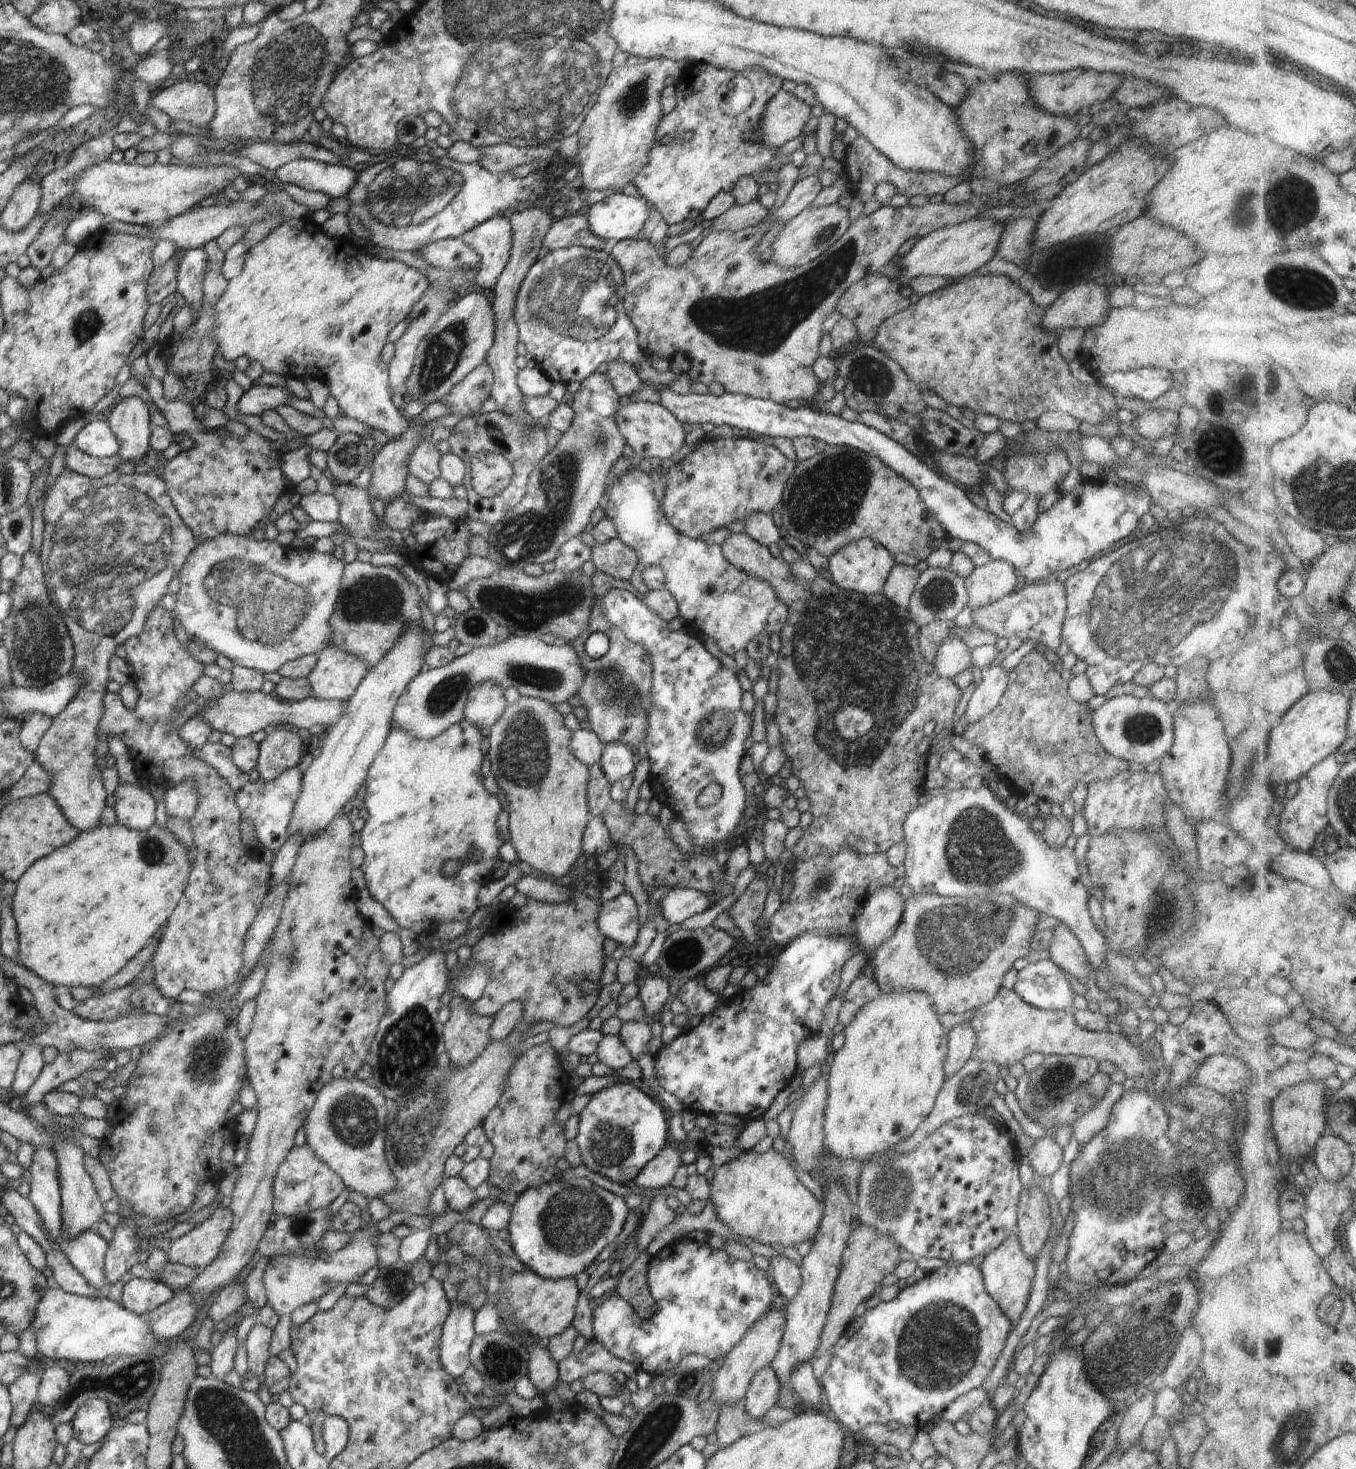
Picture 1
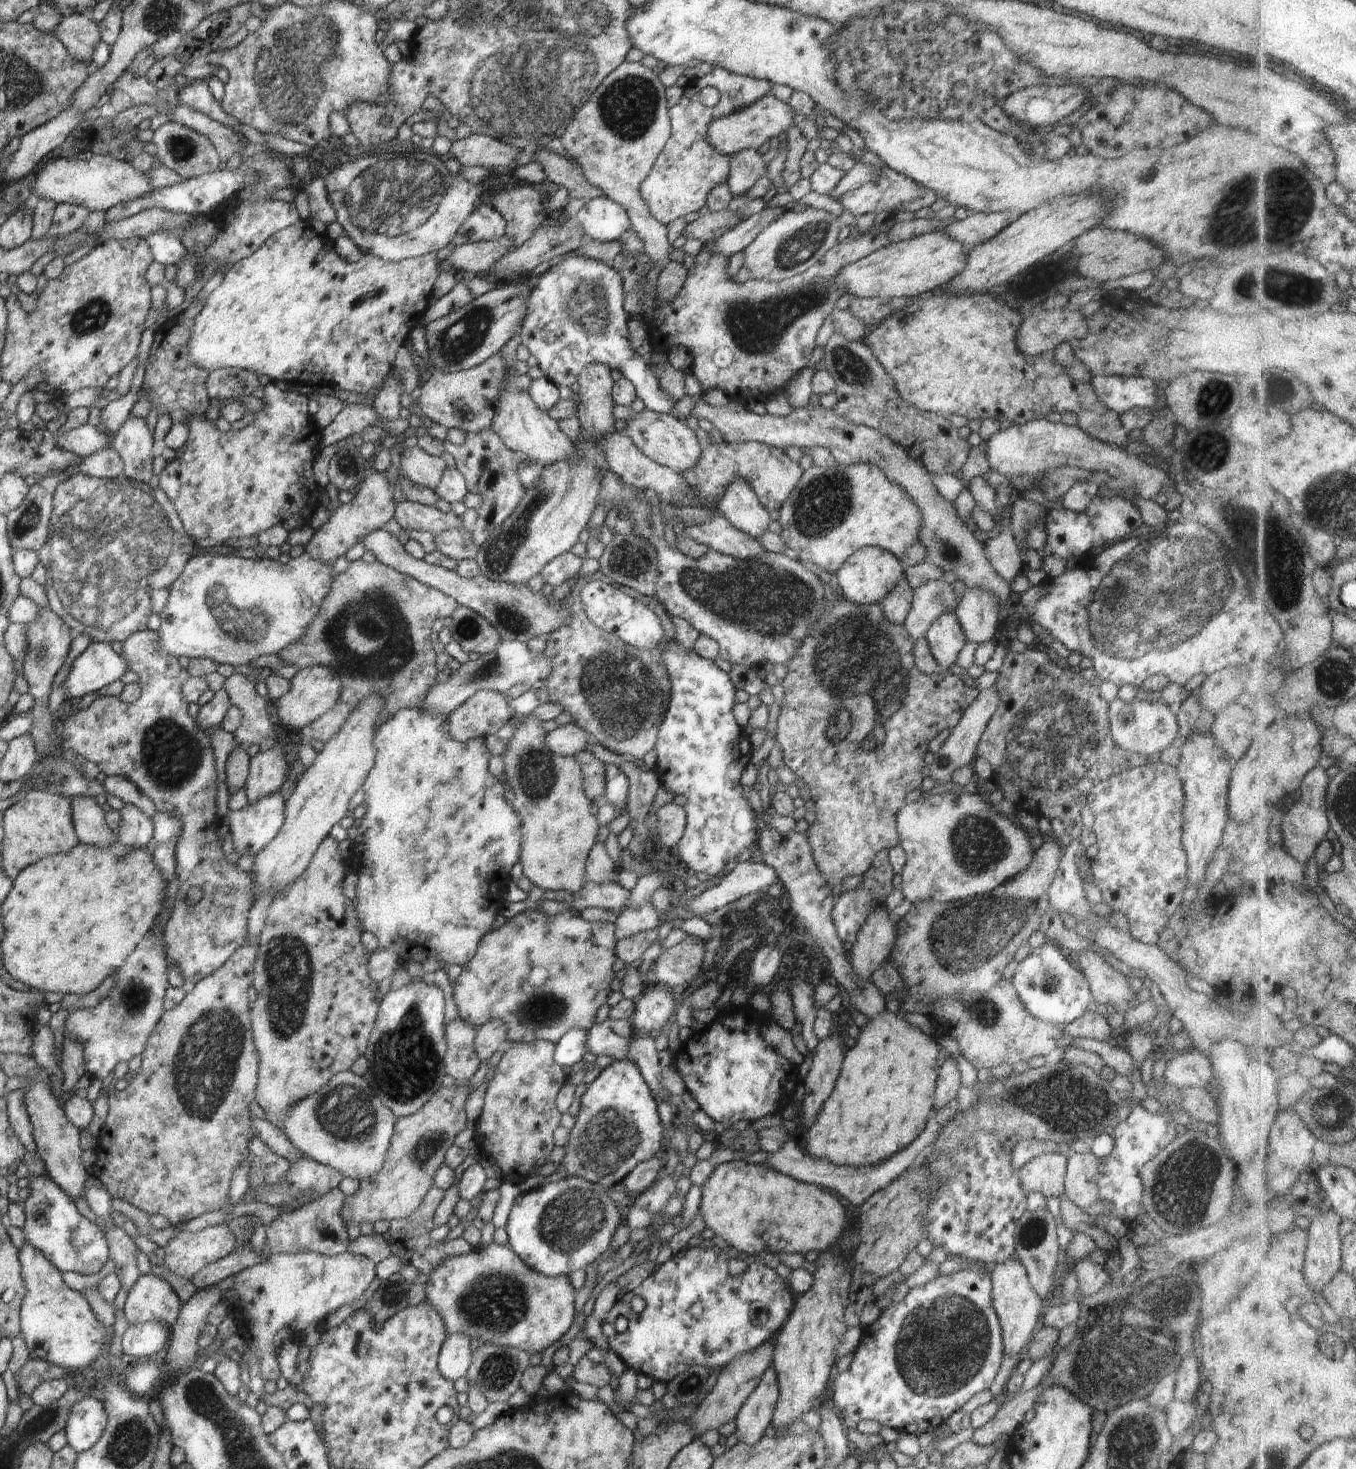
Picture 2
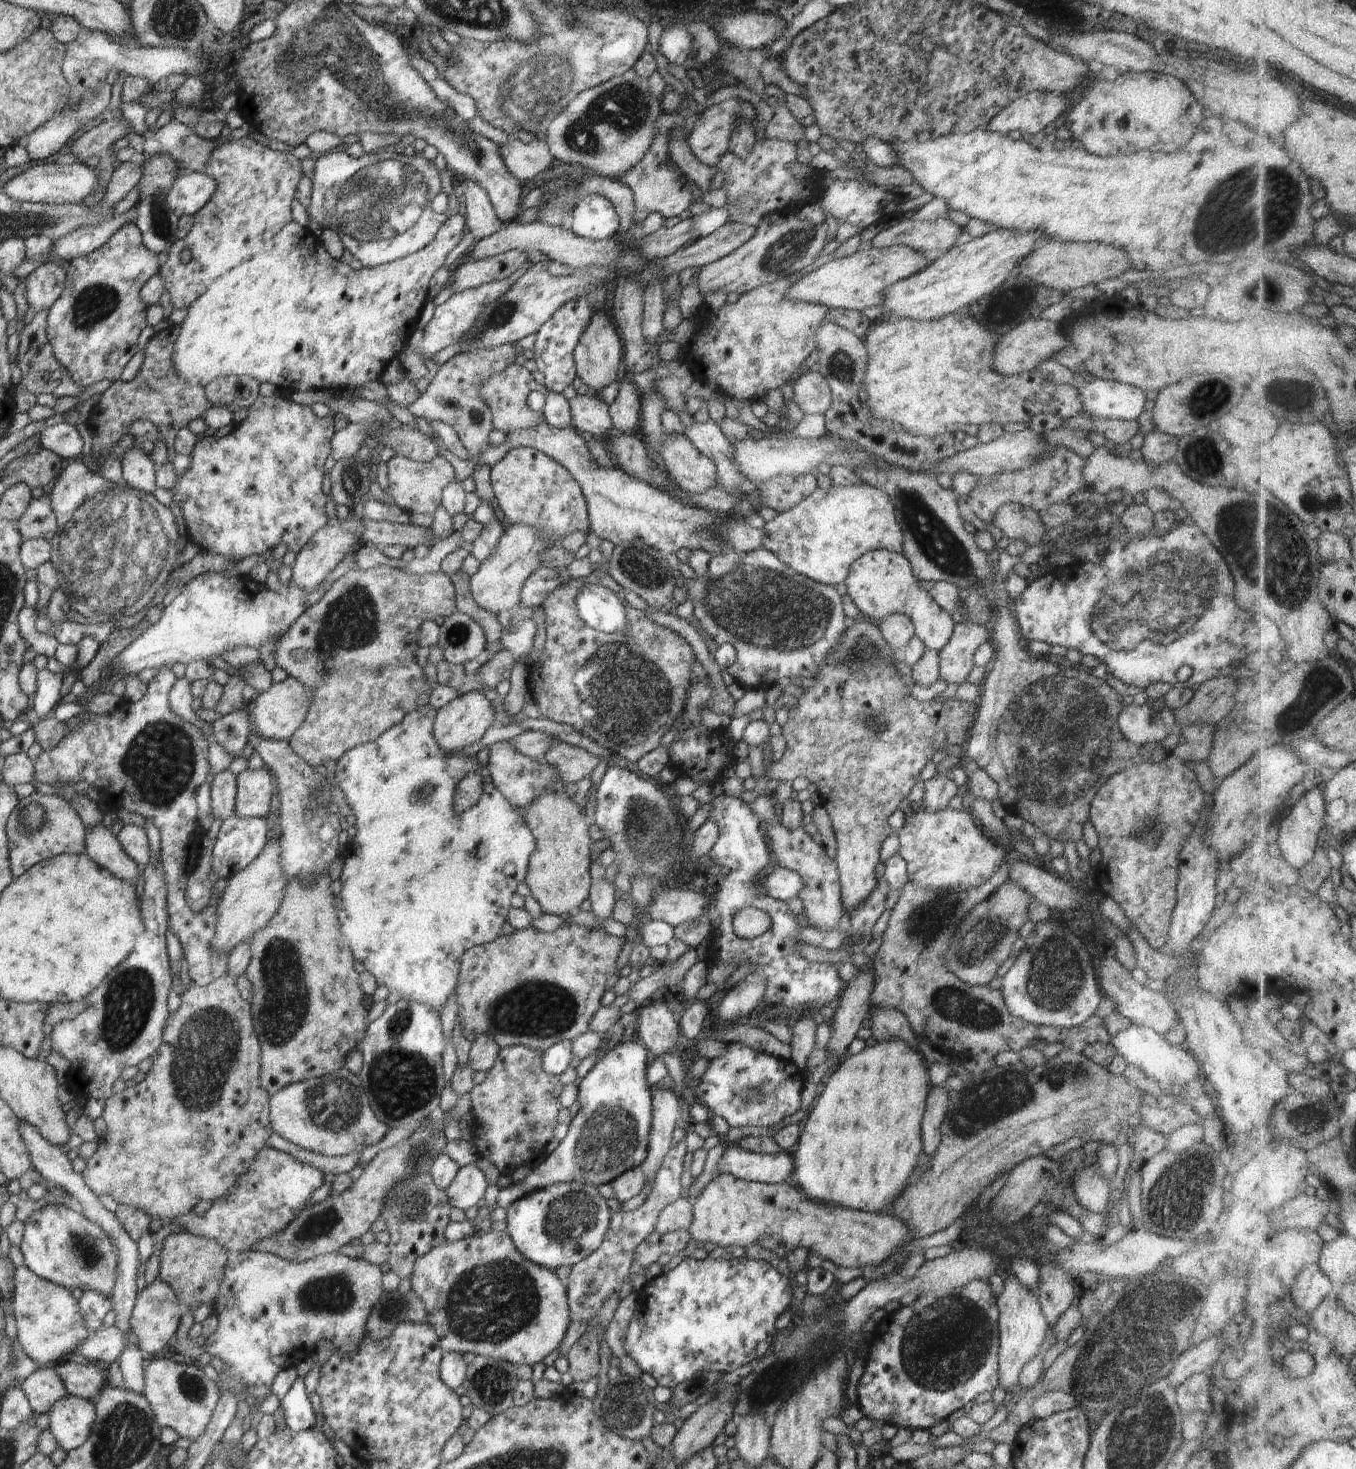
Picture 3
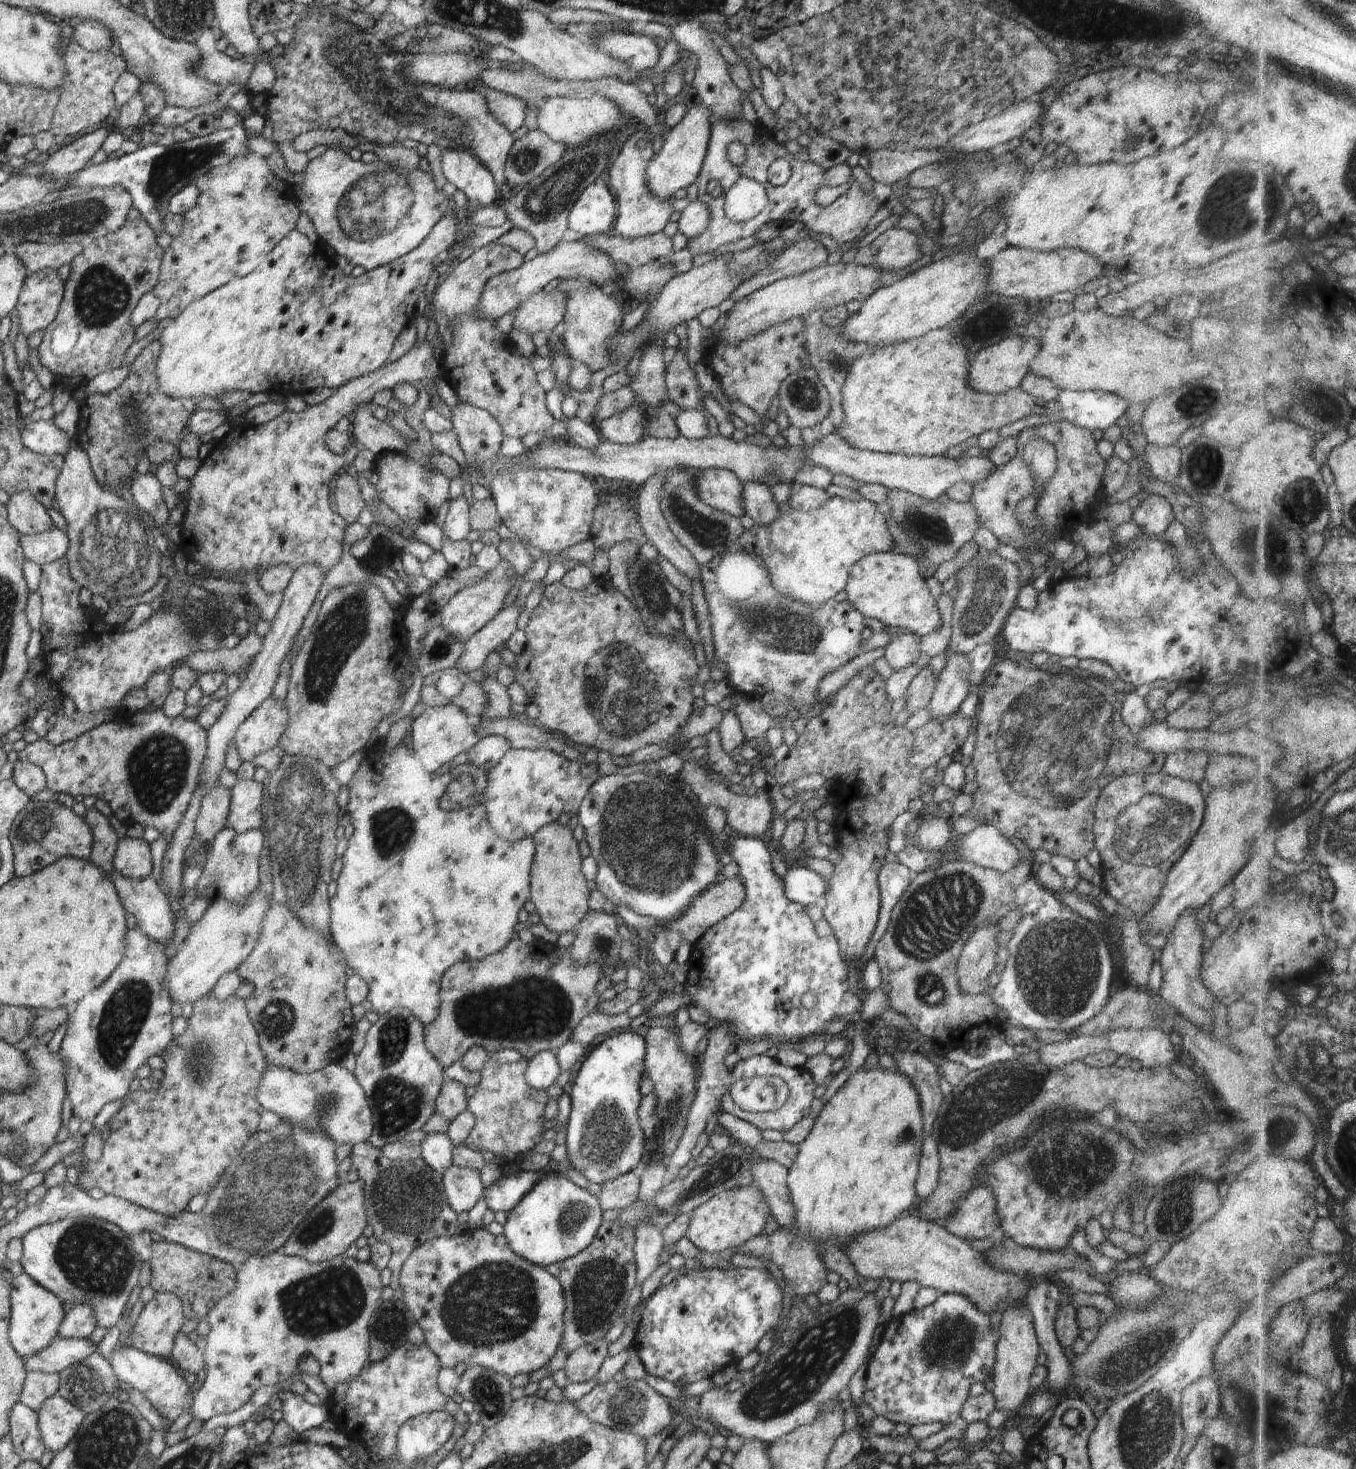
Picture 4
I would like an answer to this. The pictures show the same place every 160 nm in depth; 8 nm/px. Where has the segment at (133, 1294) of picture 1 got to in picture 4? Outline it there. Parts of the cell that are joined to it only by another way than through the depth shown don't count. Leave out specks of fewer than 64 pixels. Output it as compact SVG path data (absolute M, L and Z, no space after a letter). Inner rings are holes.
M157 1292L136 1319L130 1344L146 1354L170 1360L175 1336L185 1319L181 1300L174 1293Z

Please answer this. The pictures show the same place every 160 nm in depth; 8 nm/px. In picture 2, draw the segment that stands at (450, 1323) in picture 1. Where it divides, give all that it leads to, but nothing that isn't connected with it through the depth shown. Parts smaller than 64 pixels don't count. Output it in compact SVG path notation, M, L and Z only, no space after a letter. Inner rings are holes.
M449 1334L442 1343L437 1365L440 1374L454 1383L458 1378L467 1376L471 1365L472 1353L470 1351L470 1339L467 1334Z

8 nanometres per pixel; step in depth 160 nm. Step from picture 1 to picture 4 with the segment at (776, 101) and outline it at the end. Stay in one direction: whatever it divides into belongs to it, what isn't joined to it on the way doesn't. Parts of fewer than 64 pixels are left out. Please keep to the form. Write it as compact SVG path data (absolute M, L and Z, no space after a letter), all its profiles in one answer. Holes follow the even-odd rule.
M700 101L688 105L684 118L664 137L664 142L657 143L652 160L647 166L647 185L653 197L670 199L680 188L687 188L696 182L702 170L711 140L711 112Z

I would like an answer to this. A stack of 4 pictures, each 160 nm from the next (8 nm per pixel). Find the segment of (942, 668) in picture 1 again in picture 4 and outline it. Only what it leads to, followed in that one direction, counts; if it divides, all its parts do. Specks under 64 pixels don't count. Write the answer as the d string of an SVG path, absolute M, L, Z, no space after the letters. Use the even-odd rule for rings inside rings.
M886 551L869 554L855 562L845 590L848 602L863 616L880 620L890 631L911 632L923 637L942 626L936 600L942 593L941 584L934 576L924 580L913 556Z

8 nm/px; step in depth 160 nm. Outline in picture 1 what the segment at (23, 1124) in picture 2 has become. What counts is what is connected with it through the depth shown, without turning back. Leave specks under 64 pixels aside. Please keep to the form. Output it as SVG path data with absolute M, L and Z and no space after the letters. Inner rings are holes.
M26 1045L23 1050L11 1086L14 1097L21 1099L43 1069L42 1049L40 1045Z

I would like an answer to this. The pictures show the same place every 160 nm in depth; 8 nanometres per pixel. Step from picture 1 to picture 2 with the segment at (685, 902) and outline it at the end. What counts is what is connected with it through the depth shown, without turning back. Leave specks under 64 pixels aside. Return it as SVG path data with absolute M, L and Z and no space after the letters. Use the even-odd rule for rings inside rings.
M745 861L728 874L721 881L711 885L700 895L695 896L688 902L686 910L702 916L714 910L720 910L729 902L750 896L750 894L765 893L765 890L778 882L775 870L766 863Z

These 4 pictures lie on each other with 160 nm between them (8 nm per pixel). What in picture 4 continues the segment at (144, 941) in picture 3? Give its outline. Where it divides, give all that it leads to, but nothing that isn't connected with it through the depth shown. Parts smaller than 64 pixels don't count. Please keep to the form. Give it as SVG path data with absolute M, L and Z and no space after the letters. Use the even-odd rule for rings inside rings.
M140 925L128 929L124 956L116 970L69 1011L66 1033L58 1052L65 1063L65 1085L73 1114L83 1121L93 1122L104 1104L123 1099L129 1093L129 1084L136 1077L136 1070L147 1064L150 1056L161 1055L174 1037L170 1012L173 1000L166 988L169 960L164 949L162 943L147 937Z

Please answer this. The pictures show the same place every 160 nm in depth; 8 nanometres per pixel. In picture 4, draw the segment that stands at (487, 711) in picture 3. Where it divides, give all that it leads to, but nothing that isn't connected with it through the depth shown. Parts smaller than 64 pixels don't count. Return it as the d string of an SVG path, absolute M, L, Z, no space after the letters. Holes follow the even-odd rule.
M454 705L428 707L415 718L409 731L410 747L429 773L436 772L442 764L457 758L458 754L468 752L480 740L475 733L474 719Z

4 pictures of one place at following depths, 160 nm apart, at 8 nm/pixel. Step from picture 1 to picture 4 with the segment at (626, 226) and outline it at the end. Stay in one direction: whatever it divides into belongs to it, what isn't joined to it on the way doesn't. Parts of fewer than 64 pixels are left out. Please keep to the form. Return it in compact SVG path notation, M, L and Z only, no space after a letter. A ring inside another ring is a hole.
M603 182L590 185L571 208L567 225L583 237L592 237L612 230L617 217L617 204Z

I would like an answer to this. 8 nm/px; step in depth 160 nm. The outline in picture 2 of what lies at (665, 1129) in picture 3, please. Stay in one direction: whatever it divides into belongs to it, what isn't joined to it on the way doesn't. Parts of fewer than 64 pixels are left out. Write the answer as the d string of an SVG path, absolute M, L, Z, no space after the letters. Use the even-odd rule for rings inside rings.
M632 1034L630 1036L629 1053L627 1058L635 1063L651 1090L654 1098L658 1096L659 1102L667 1099L669 1094L666 1088L660 1084L660 1073L662 1068L658 1064L657 1050L652 1035Z

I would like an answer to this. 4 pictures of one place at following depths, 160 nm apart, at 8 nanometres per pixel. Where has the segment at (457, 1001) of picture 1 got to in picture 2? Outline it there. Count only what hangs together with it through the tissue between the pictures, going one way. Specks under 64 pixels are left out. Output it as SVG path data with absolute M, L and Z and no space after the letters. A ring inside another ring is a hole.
M459 1016L445 1023L445 1071L459 1082L468 1082L478 1070L480 1060L475 1049L477 1030Z

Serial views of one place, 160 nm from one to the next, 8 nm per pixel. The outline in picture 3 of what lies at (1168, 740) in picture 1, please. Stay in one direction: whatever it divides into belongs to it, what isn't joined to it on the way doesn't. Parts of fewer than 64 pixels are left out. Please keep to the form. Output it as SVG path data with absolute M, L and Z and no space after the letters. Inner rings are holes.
M1150 705L1124 706L1119 712L1119 729L1130 742L1137 745L1160 743L1176 727L1174 712L1167 706L1155 712Z

